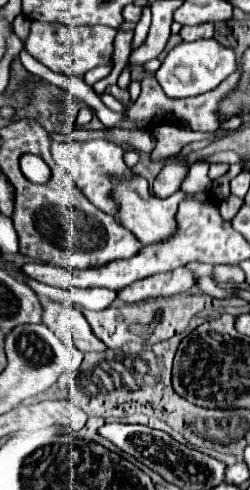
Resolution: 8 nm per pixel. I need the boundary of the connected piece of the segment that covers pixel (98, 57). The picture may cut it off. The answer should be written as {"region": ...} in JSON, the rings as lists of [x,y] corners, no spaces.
{"region":[[[33,20],[27,42],[25,42],[25,49],[33,58],[37,58],[41,64],[51,68],[53,72],[83,76],[87,70],[91,70],[95,66],[105,66],[105,64],[113,62],[115,32],[117,30],[111,28],[111,26],[71,28],[71,26],[63,26],[63,24]]]}

